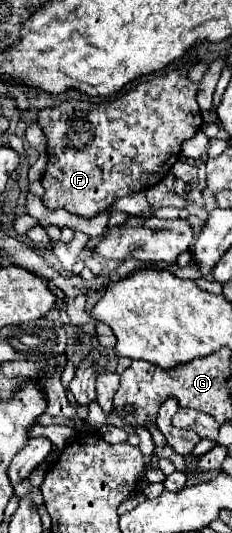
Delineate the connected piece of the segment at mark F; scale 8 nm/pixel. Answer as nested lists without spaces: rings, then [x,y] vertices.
[[[189,57],[185,65],[165,75],[151,75],[129,89],[125,95],[107,101],[65,101],[57,107],[41,109],[37,123],[47,137],[47,169],[41,177],[45,187],[43,203],[49,209],[65,209],[83,217],[93,217],[105,211],[115,199],[133,191],[149,189],[159,183],[181,155],[181,143],[189,139],[203,123],[197,107],[197,83],[189,79],[191,67],[197,65],[195,57]]]

